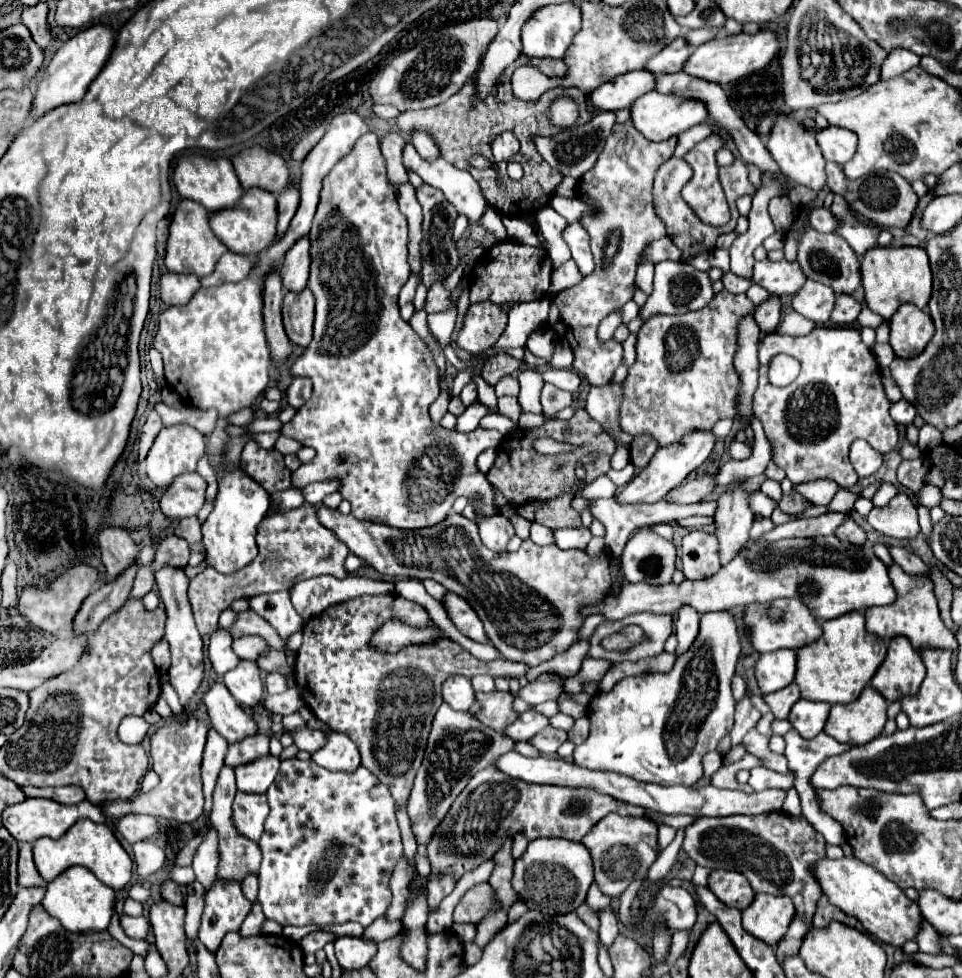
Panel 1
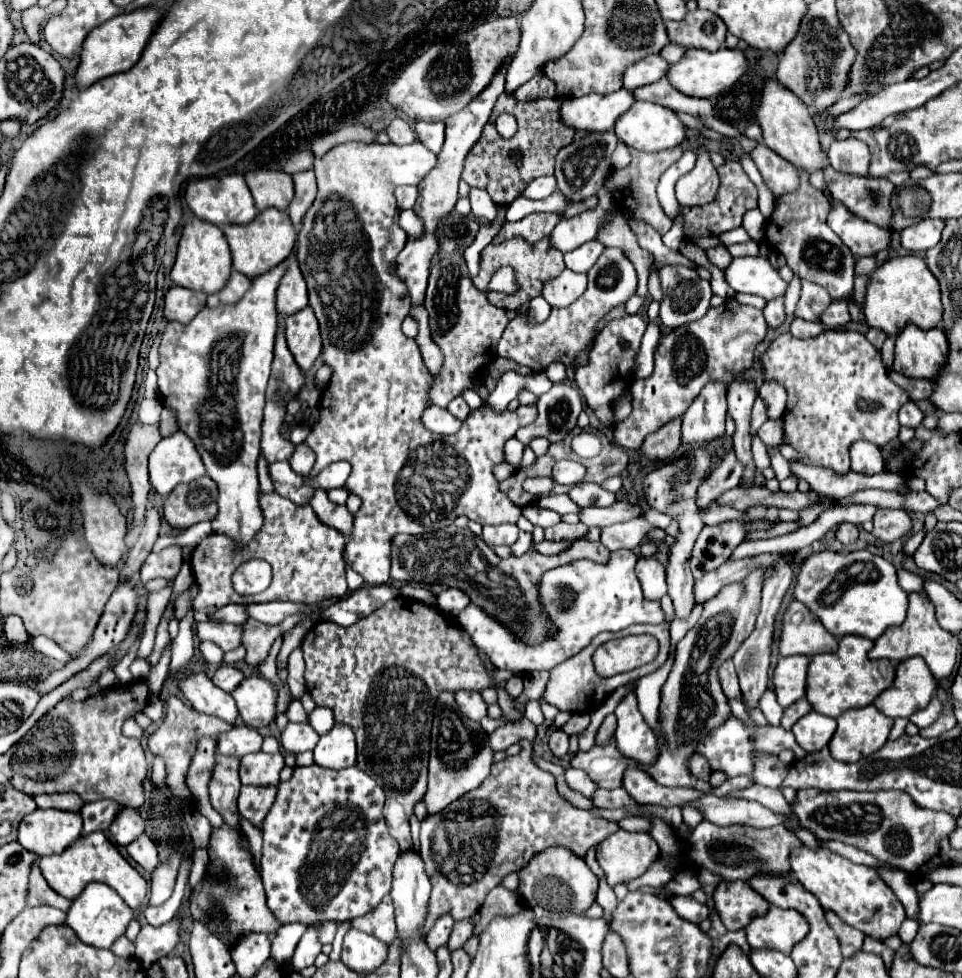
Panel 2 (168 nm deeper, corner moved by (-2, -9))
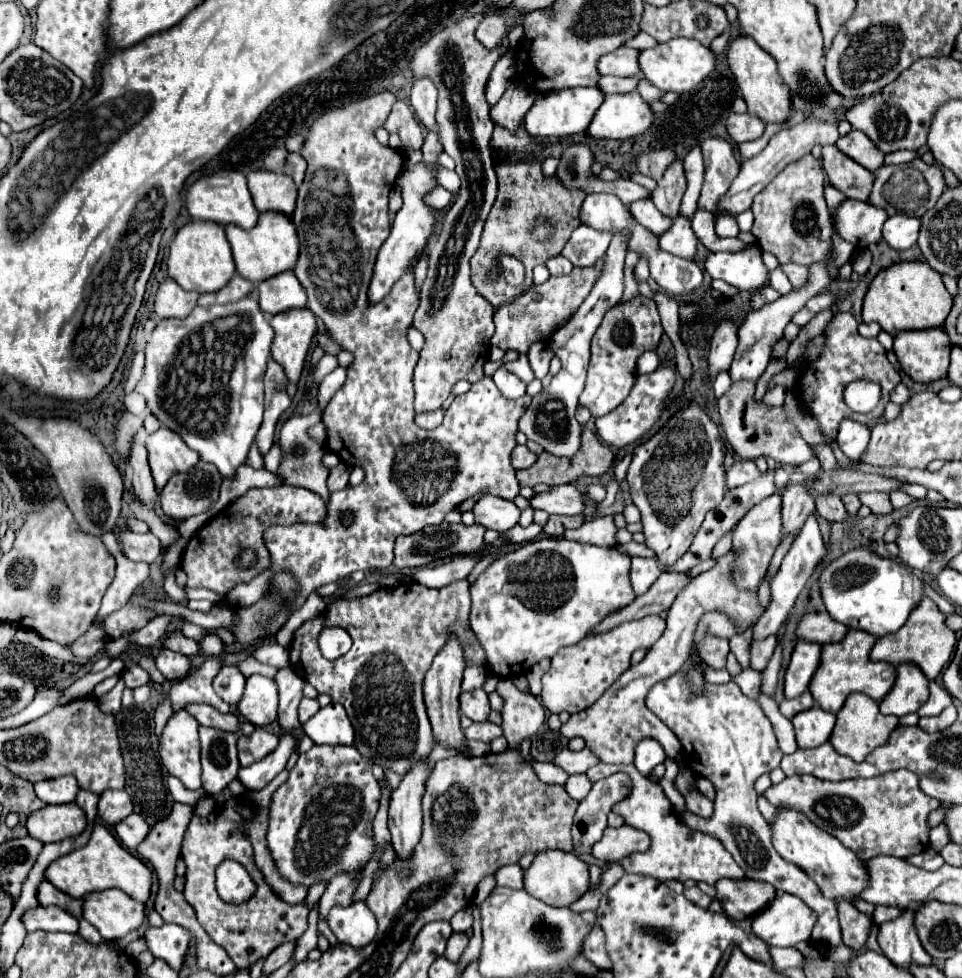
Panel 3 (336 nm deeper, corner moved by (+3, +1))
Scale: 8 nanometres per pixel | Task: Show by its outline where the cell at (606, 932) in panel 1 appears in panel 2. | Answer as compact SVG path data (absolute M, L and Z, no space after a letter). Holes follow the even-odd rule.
M605 879L599 883L599 893L597 893L597 903L603 907L603 911L605 911L605 921L607 919L611 919L613 917L613 911L615 911L615 907L617 907L617 899L615 899L615 893L613 893L613 889L605 883Z

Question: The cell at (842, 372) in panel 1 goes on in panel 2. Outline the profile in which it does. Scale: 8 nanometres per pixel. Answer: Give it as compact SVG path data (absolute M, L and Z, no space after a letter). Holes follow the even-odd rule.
M825 329L821 335L811 339L795 339L791 333L783 333L771 341L771 345L761 355L761 373L763 381L777 381L787 389L787 409L781 417L781 429L787 445L791 445L801 455L799 463L829 467L835 473L845 475L851 471L849 447L855 441L869 441L877 447L887 447L899 435L901 425L897 421L897 411L909 401L909 395L889 379L879 351L859 331ZM859 401L867 401L873 407L863 411L859 409Z

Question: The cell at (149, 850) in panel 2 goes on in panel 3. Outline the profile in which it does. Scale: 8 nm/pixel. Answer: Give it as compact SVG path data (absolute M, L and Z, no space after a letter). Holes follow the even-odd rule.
M132 813L130 817L124 817L124 821L120 821L120 825L114 825L116 835L120 837L120 841L128 847L128 849L136 849L136 845L148 835L150 827L148 823L138 815Z

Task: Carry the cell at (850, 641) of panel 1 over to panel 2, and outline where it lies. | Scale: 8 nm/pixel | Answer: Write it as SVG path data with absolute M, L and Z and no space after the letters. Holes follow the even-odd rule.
M845 635L839 639L839 649L835 653L821 653L811 659L807 671L807 701L817 713L839 717L847 709L867 707L875 701L875 697L885 691L895 677L895 665L889 659L871 661L867 657L873 643L869 639L857 639L855 635Z

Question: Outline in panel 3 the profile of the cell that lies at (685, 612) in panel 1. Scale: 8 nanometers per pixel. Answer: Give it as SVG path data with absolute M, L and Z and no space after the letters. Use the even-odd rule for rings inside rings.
M688 401L656 435L634 449L626 483L642 515L646 545L658 553L664 565L672 565L688 551L706 513L722 501L726 493L726 451L718 425L696 401Z

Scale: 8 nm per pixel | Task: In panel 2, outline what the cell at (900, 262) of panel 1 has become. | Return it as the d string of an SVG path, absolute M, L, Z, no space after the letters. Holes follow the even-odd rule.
M905 255L905 257L889 259L883 265L879 265L871 273L863 313L869 327L881 329L891 337L897 337L909 321L921 329L937 327L943 315L941 293L939 293L939 283L933 277L933 273L927 269L925 259L917 255Z

